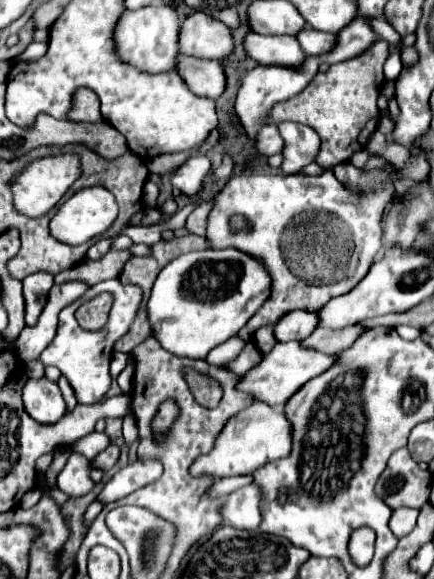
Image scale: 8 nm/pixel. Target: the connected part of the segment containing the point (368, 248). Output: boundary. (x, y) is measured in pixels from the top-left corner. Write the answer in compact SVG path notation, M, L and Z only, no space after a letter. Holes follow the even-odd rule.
M325 171L323 175L235 175L231 183L215 195L205 237L209 239L211 249L235 247L253 257L257 255L267 265L267 271L273 279L271 297L249 319L243 331L239 331L239 337L251 341L255 329L261 325L277 323L283 315L295 309L319 311L319 307L323 307L329 299L351 291L355 283L367 275L373 259L383 249L383 209L391 197L393 187L389 185L383 189L367 189L367 193L355 195L335 179L333 171ZM233 215L245 217L249 221L249 229L233 231Z

